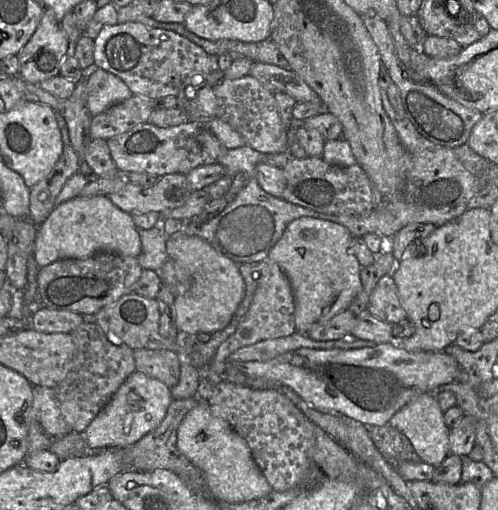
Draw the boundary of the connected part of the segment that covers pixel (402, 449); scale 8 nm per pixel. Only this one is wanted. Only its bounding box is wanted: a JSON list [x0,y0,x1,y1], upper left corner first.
[366,424,419,469]

